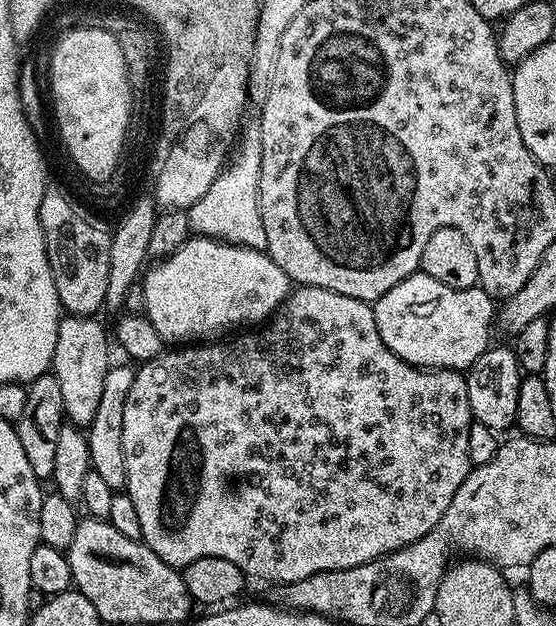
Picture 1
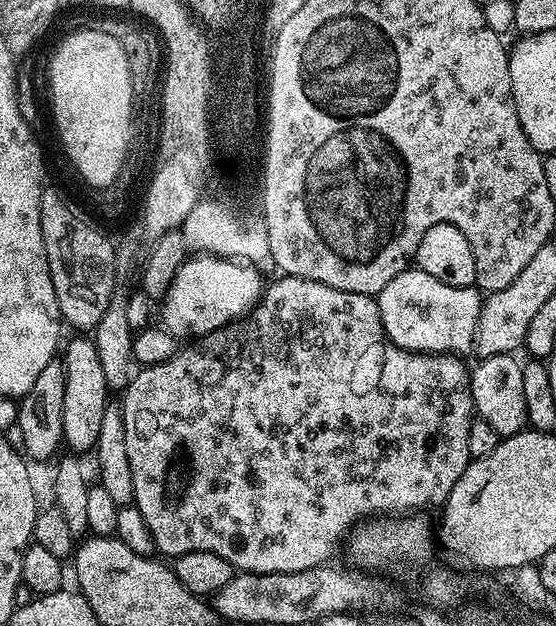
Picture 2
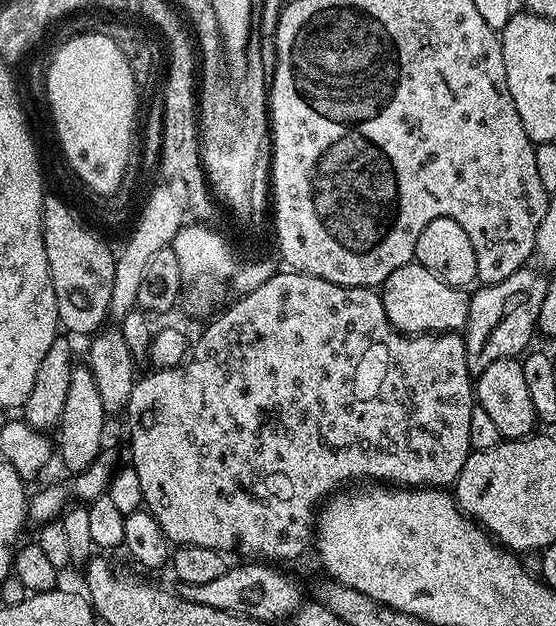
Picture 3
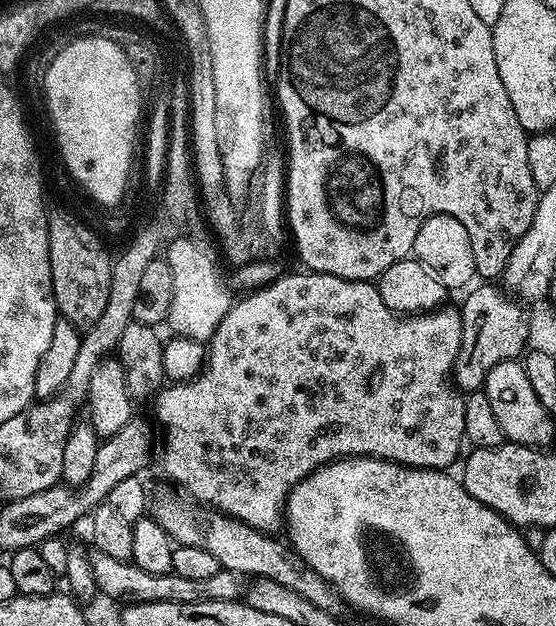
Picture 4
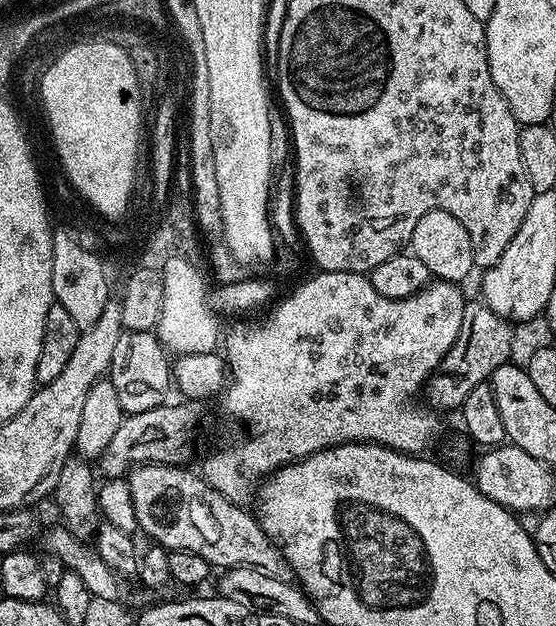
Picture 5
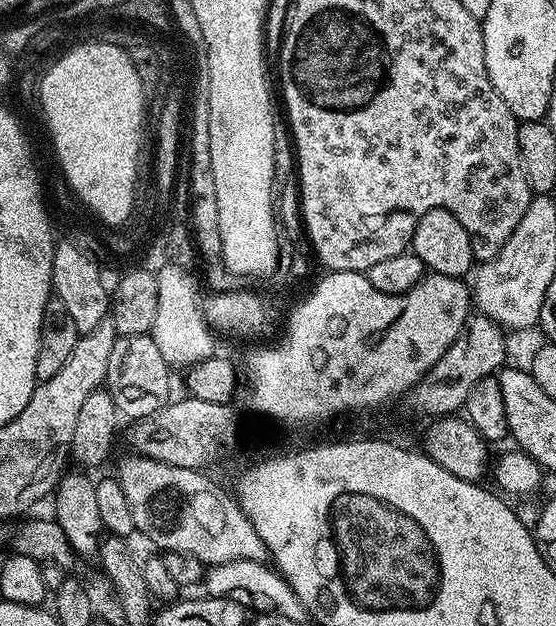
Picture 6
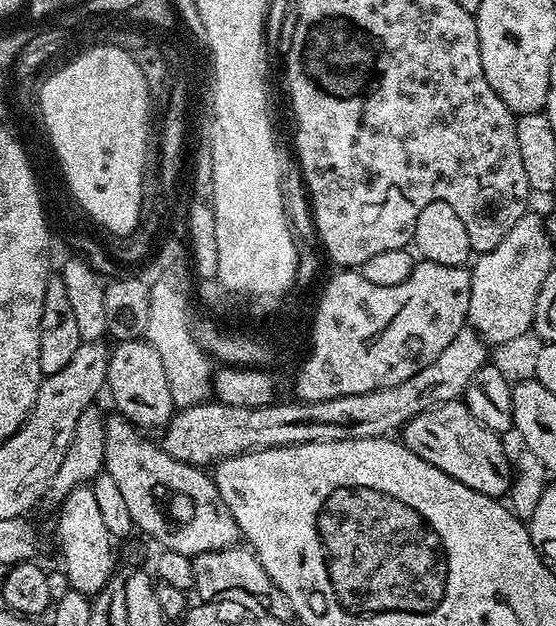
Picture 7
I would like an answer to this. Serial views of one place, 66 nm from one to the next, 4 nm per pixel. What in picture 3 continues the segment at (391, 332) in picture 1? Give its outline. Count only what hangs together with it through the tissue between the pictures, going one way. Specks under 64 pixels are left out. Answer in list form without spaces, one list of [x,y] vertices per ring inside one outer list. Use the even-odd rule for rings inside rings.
[[[411,263],[394,270],[379,289],[386,318],[405,334],[439,334],[460,332],[468,322],[470,296],[463,288],[446,286],[442,278],[434,278],[421,264]]]

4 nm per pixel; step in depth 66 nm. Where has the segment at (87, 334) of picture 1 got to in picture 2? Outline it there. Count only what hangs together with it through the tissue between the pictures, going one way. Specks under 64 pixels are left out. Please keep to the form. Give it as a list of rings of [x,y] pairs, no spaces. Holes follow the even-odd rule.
[[[84,334],[73,335],[73,340],[63,345],[62,363],[66,374],[66,398],[62,398],[62,434],[67,451],[72,454],[91,453],[105,428],[102,414],[110,402],[110,389],[102,370],[95,342]]]

